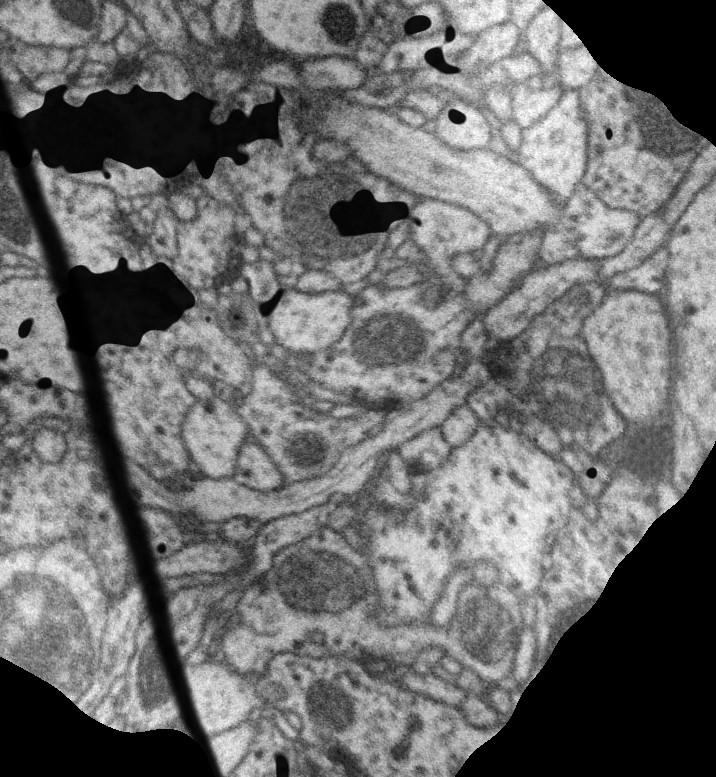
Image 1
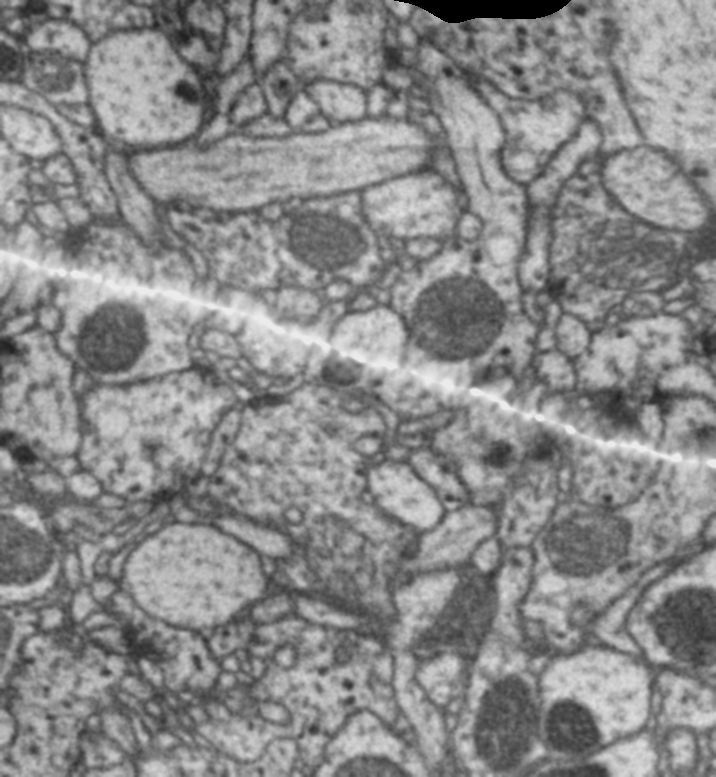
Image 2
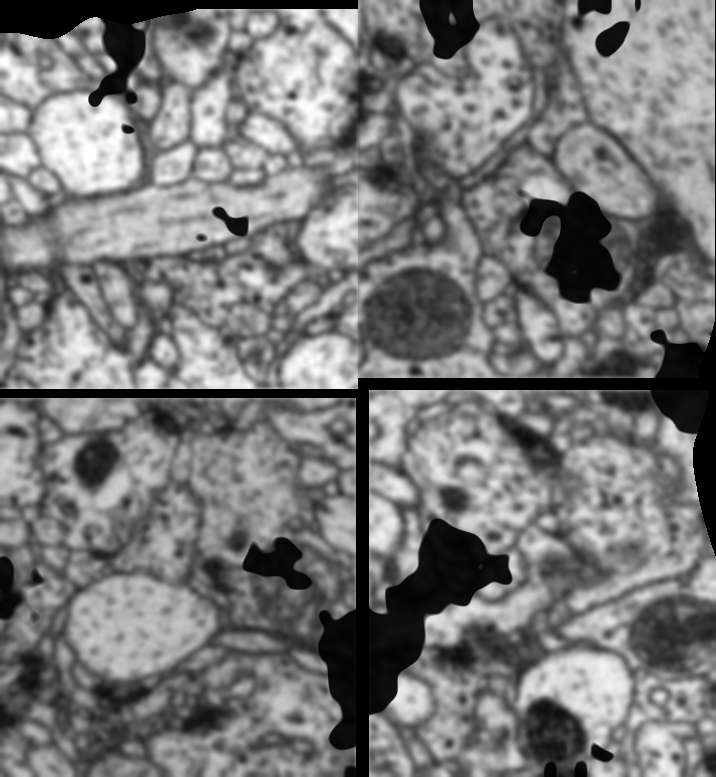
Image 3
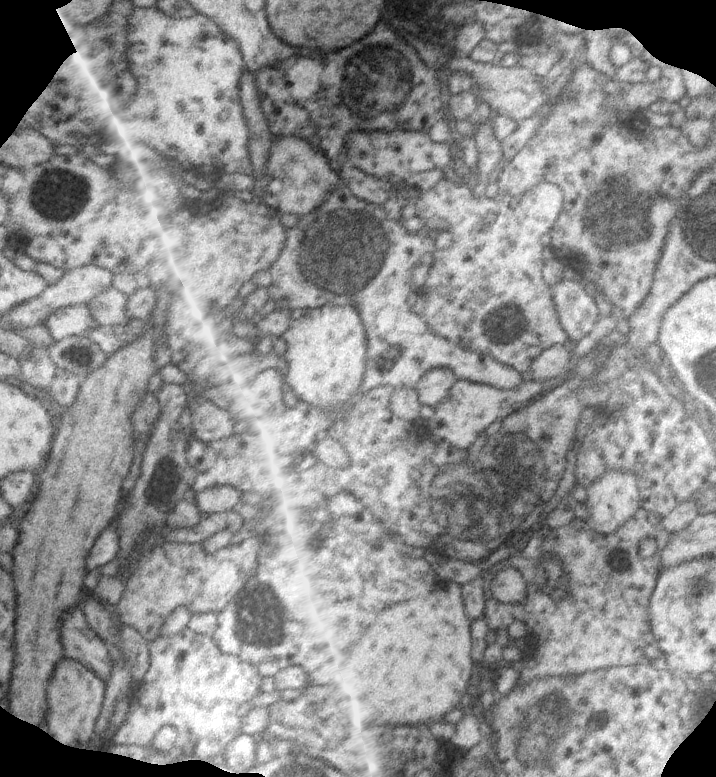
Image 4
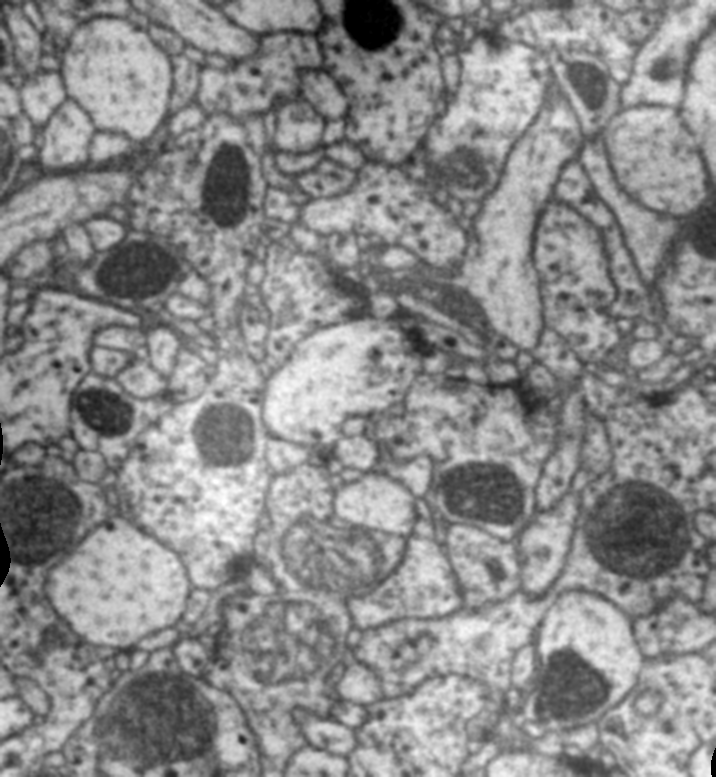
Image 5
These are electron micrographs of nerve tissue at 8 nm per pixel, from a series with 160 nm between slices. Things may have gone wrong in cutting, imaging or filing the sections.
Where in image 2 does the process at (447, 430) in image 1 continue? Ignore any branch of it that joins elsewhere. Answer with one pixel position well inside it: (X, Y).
(574, 338)

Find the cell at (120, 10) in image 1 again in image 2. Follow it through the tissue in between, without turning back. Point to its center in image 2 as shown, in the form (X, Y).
(29, 239)

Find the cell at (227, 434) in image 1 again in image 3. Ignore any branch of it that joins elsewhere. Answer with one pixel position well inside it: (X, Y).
(347, 525)

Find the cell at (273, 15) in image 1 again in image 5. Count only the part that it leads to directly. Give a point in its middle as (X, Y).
(115, 71)

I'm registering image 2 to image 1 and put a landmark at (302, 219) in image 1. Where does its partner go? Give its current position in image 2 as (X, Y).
(311, 262)

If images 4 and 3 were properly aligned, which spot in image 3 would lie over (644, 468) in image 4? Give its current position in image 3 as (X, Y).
(426, 712)

